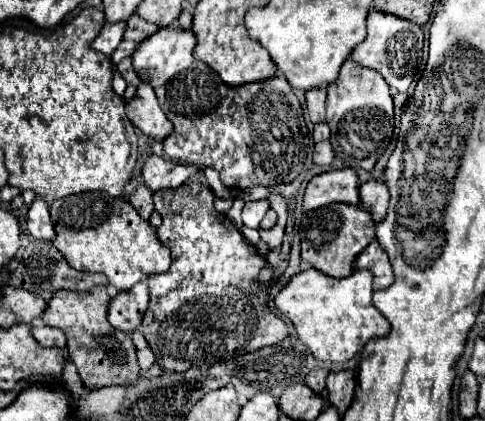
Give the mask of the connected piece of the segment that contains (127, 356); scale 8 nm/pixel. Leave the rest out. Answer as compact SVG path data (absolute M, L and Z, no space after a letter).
M96 286L90 292L54 292L50 298L42 320L46 326L60 328L68 340L68 356L76 364L78 374L88 388L116 386L116 384L136 384L138 380L138 362L136 348L132 338L116 330L106 318L110 296L104 286Z

